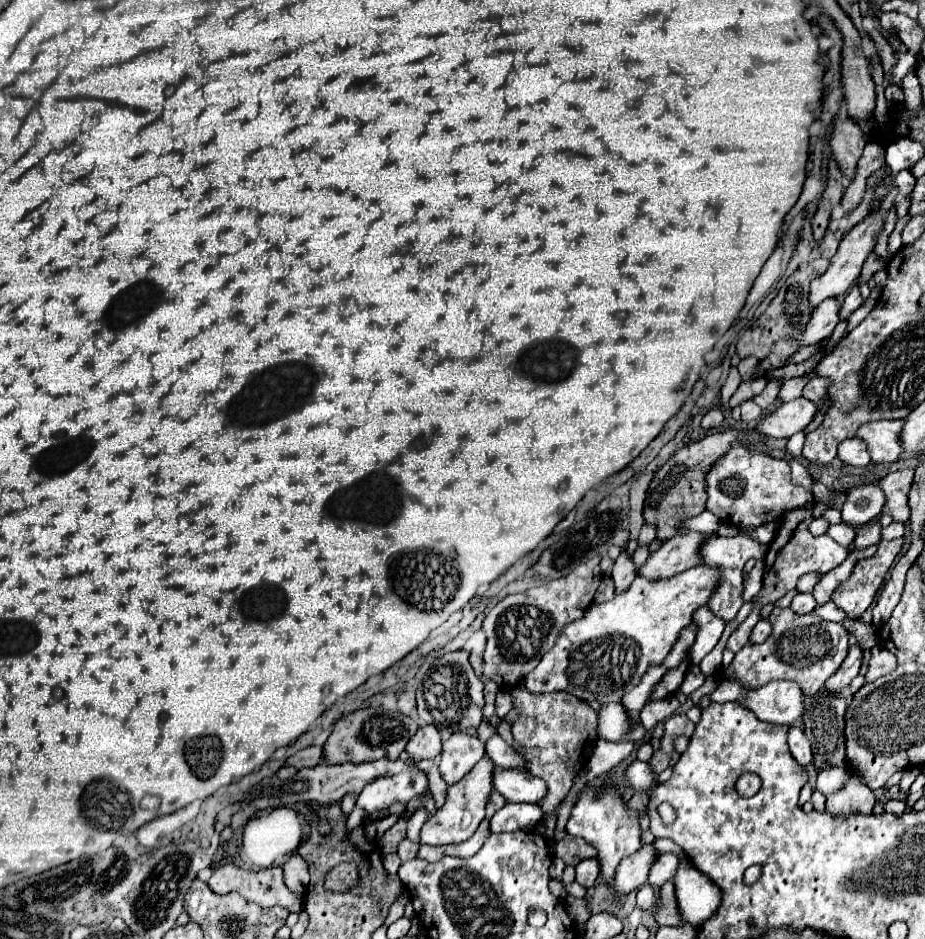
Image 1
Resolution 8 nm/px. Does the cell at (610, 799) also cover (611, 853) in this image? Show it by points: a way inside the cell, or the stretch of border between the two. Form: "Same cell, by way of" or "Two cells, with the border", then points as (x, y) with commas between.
Same cell, by way of (610, 826)

